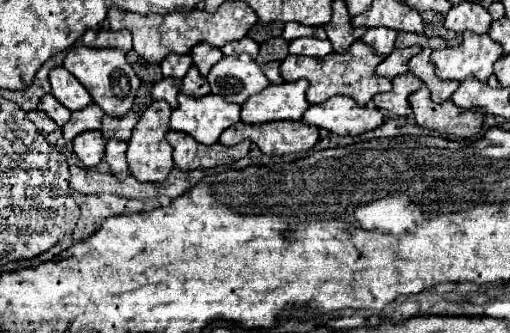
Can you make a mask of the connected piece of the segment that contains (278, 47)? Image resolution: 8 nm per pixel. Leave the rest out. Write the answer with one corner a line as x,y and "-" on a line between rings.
272,38
272,40
266,40
264,44
260,44
260,54
258,54
256,62
262,66
272,60
282,62
286,56
288,56
288,42
284,38

